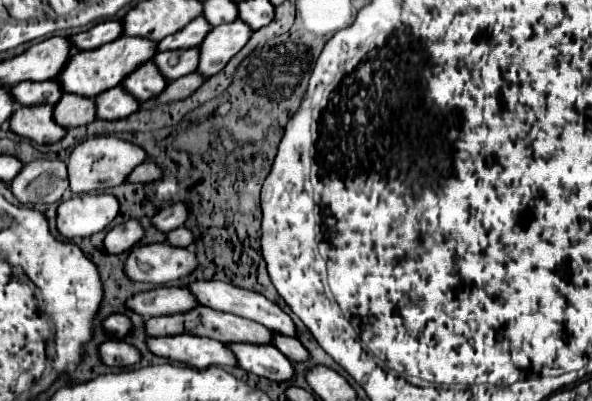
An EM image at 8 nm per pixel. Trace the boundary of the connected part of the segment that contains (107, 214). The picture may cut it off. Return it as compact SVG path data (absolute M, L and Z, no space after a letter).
M82 193L62 201L56 215L58 231L66 239L90 237L106 229L118 215L118 199L110 193Z

